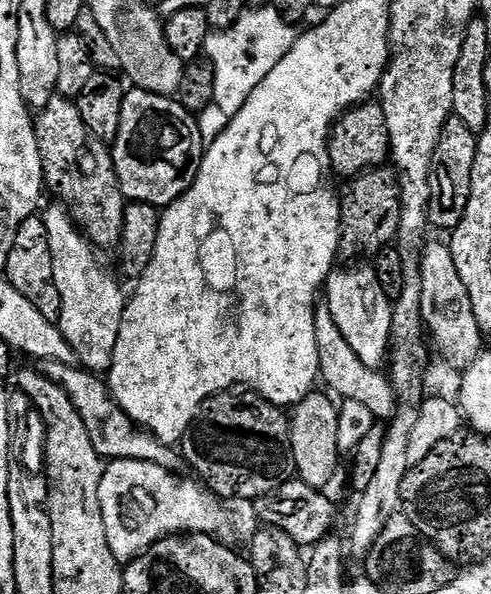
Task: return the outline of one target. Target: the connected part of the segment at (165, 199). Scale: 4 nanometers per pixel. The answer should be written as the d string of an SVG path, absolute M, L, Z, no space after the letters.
M136 88L126 89L123 112L119 116L119 132L117 139L111 143L111 153L119 188L129 202L146 202L158 208L170 206L174 200L183 197L197 179L207 145L200 135L200 124L194 111L180 106L177 100L167 94L156 94Z

